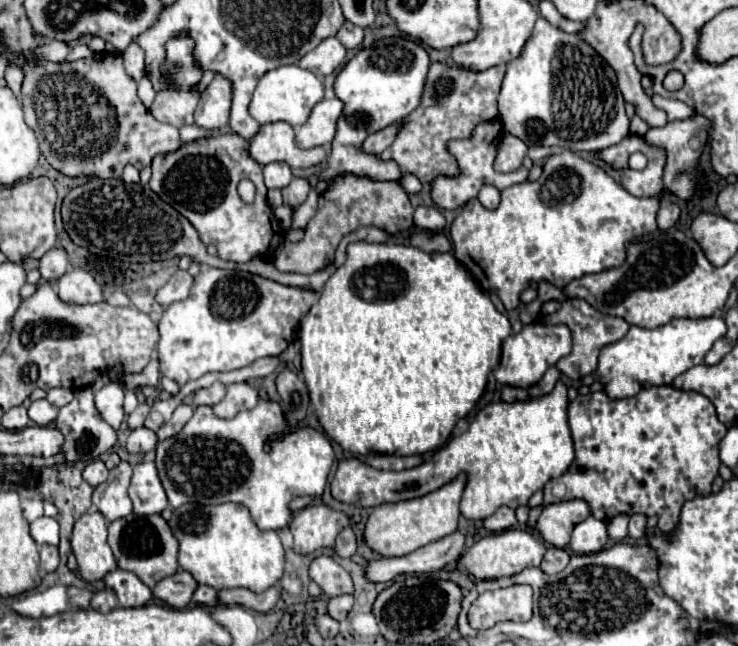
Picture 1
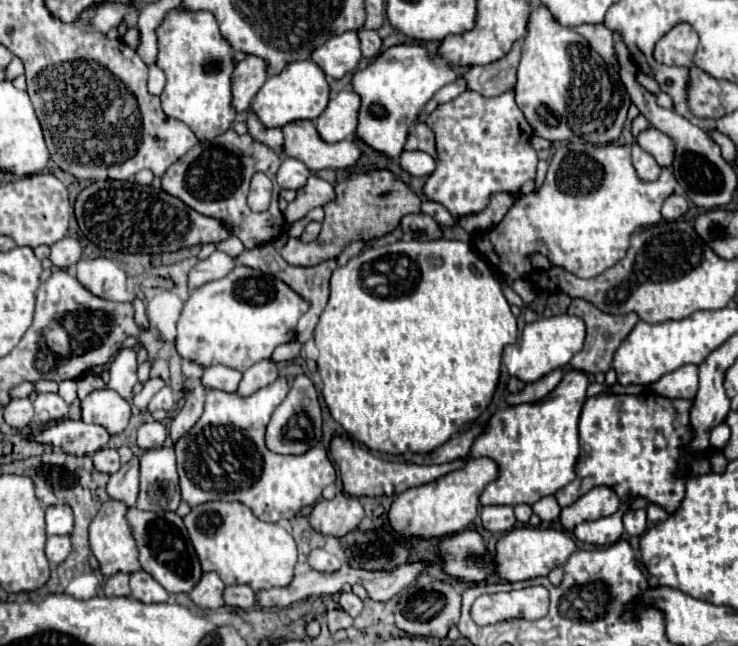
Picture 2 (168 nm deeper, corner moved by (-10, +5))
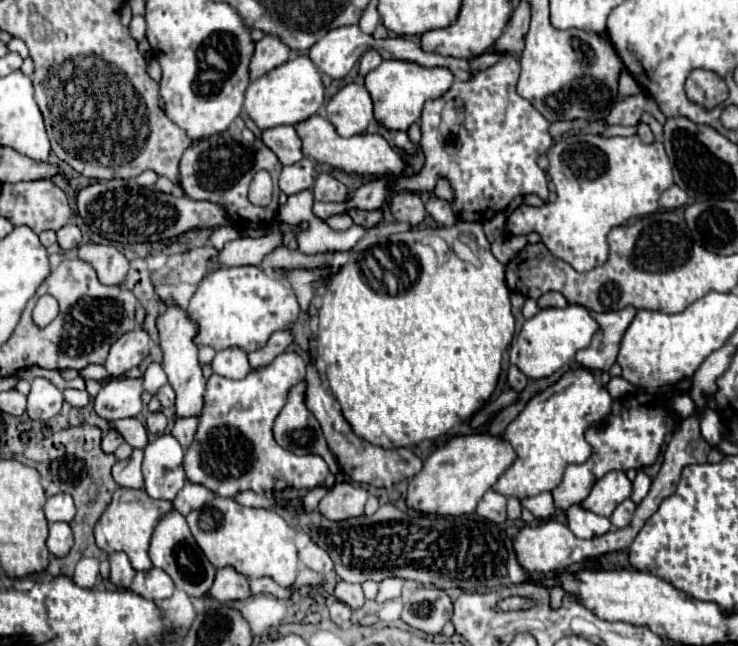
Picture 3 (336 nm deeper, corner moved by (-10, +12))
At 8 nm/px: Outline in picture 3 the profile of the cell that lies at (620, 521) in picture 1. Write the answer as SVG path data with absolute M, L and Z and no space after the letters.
M637 472L635 482L633 482L633 494L631 494L631 500L633 500L635 504L639 504L639 502L647 496L649 486L651 486L651 478L649 478L645 472Z

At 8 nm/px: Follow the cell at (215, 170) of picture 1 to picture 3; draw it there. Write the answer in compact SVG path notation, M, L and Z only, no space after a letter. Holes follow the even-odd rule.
M235 118L229 130L195 140L191 148L183 154L179 162L179 180L177 186L183 190L185 196L193 200L207 200L213 204L219 204L229 218L229 224L237 230L249 230L249 228L265 228L273 224L277 218L277 198L279 190L275 190L273 202L265 208L257 208L247 200L247 188L251 178L259 170L267 170L269 174L279 174L281 172L281 162L279 158L245 126L241 118ZM213 156L213 158L211 158ZM211 160L213 160L213 172L211 172Z

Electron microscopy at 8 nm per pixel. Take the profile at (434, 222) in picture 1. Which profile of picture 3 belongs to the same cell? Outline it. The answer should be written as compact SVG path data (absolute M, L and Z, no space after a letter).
M431 196L429 202L425 204L425 208L427 208L429 216L433 216L435 222L439 222L443 226L455 226L457 218L455 218L455 214L451 210L451 204L447 200L437 198L437 196Z

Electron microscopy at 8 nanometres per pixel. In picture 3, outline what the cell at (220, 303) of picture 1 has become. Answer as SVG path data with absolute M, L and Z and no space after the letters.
M239 266L239 268L219 268L209 272L201 284L197 286L197 292L189 300L187 314L195 324L199 324L199 336L195 336L197 346L211 346L215 352L225 348L243 348L243 352L255 352L255 348L263 348L263 344L269 340L273 332L279 330L291 330L299 318L299 304L293 294L293 290L281 282L279 276L273 272L267 272L259 266Z

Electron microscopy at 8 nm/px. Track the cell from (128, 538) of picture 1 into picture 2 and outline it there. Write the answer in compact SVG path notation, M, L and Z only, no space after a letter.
M135 507L129 509L127 519L131 523L137 549L139 549L139 561L143 571L153 575L155 581L159 581L169 593L189 593L193 587L201 581L201 563L195 555L195 549L189 541L189 533L183 525L183 519L177 513L149 513L139 511Z

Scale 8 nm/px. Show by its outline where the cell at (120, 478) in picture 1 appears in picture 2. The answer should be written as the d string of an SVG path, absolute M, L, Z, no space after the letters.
M137 457L121 465L121 469L111 475L107 483L107 493L109 497L119 499L127 503L129 507L135 505L137 495L139 495L139 459Z

